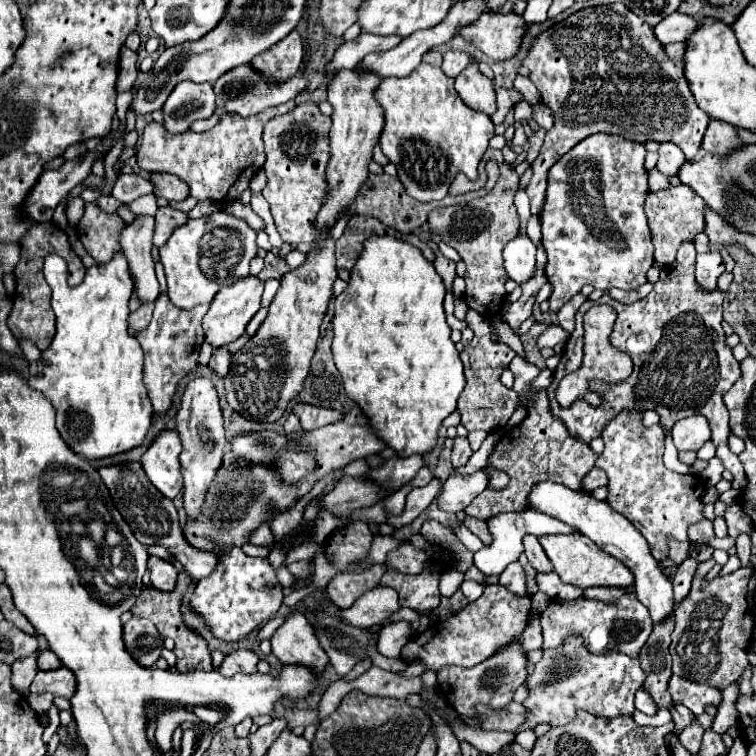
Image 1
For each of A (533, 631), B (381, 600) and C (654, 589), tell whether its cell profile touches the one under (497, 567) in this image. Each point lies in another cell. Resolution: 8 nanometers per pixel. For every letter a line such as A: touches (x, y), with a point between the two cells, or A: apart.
A: apart
B: apart
C: touches (552, 517)

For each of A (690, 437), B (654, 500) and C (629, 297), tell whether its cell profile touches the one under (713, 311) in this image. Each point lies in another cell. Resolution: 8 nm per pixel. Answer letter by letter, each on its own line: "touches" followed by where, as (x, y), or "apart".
A: touches (696, 414)
B: touches (604, 428)
C: touches (630, 302)

